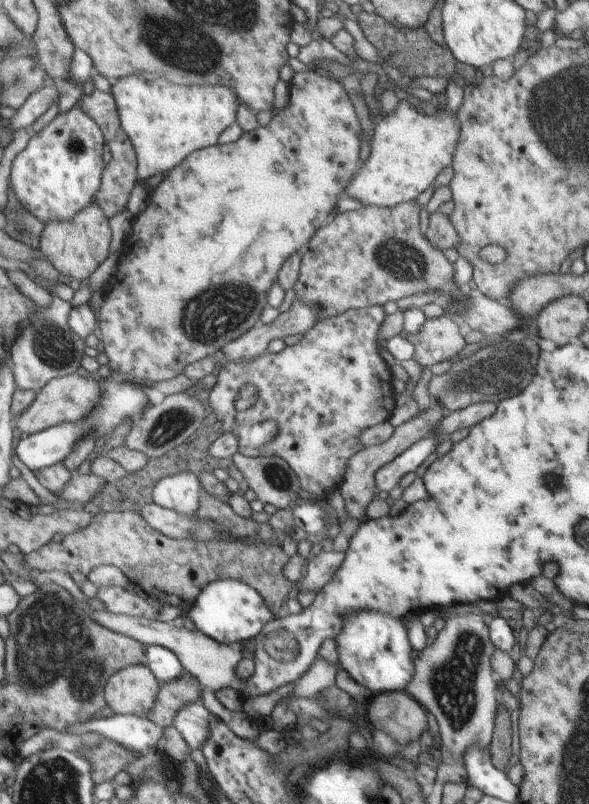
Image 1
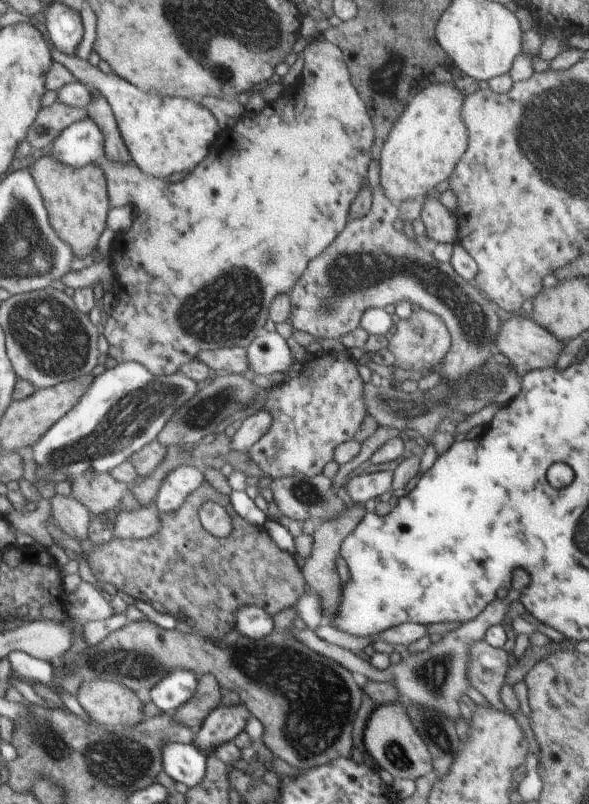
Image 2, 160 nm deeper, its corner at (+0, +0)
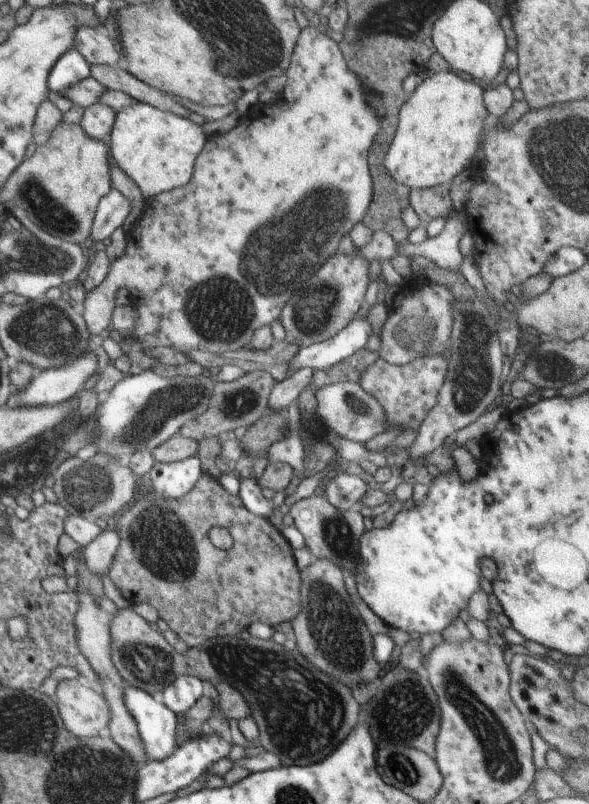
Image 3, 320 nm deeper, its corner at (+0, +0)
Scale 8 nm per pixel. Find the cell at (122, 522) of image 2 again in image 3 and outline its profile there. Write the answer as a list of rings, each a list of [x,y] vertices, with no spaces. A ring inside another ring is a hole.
[[[103,530],[86,548],[83,548],[83,555],[87,570],[96,575],[99,579],[110,572],[112,559],[118,550],[118,531]]]

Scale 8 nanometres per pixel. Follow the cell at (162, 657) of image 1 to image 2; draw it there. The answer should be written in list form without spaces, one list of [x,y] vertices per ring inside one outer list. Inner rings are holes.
[[[176,669],[160,676],[148,697],[164,713],[176,711],[197,691],[198,678],[186,669]]]

